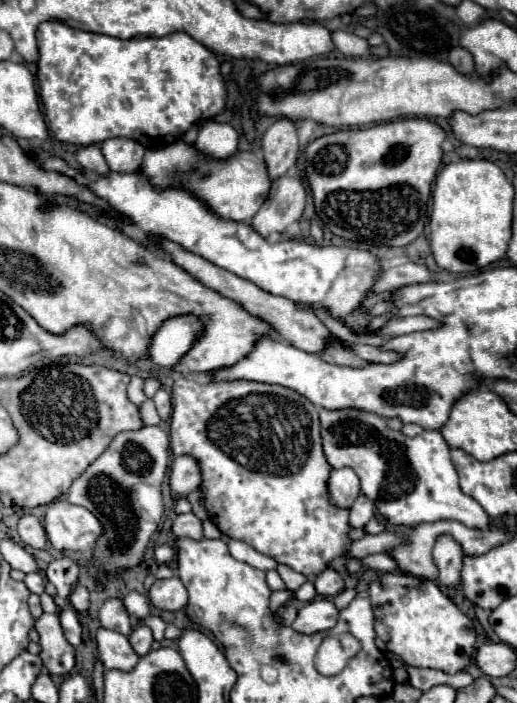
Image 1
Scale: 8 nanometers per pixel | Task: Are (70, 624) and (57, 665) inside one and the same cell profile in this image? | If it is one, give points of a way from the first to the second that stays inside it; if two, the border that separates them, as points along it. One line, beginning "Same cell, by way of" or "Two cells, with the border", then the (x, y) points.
Two cells, with the border (59, 614), (62, 631), (64, 632), (64, 637), (66, 637), (66, 641), (68, 641), (68, 643), (70, 643), (70, 645), (73, 645), (75, 648)

